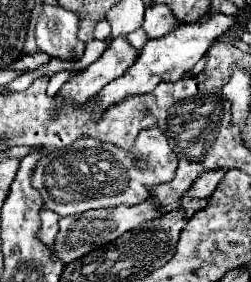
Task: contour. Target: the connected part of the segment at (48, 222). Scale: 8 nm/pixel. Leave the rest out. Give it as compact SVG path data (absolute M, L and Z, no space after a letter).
M41 209L41 227L39 227L39 231L37 231L37 237L39 237L47 247L53 243L55 235L57 235L57 231L59 231L57 219L59 219L59 215L55 215L53 211Z

